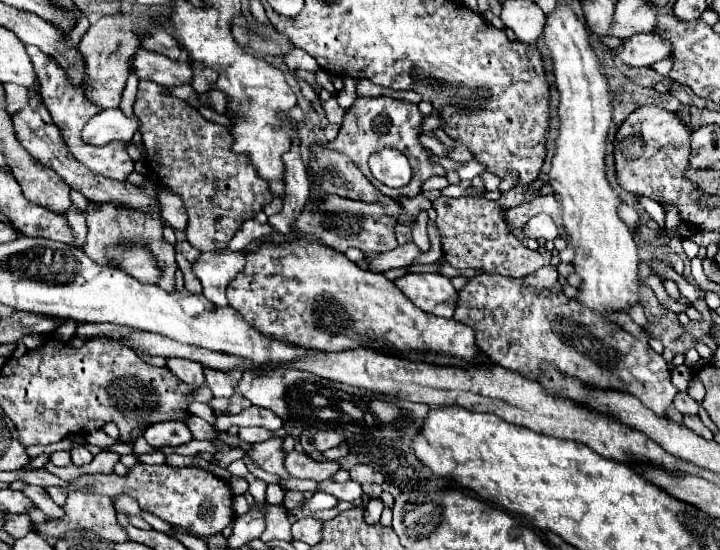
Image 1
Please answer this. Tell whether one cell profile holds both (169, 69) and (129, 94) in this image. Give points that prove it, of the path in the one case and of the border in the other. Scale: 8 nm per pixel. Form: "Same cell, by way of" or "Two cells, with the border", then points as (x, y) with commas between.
Two cells, with the border (133, 57), (131, 66), (133, 66), (133, 72), (135, 72), (135, 76), (137, 76), (137, 78), (139, 79)

